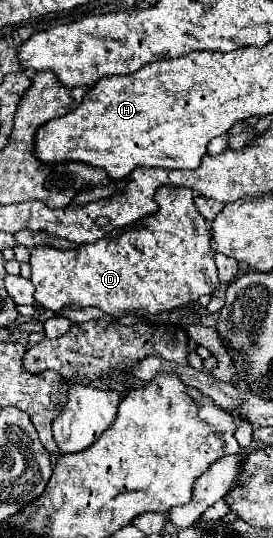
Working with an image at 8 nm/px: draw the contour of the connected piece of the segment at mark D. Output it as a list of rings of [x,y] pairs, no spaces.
[[[162,186],[156,192],[158,212],[128,224],[126,228],[118,228],[110,232],[106,238],[96,244],[78,246],[76,250],[56,250],[52,246],[34,246],[30,252],[32,266],[32,284],[36,288],[36,304],[60,312],[64,308],[82,310],[88,306],[96,306],[114,318],[122,318],[128,314],[160,314],[172,312],[182,304],[198,300],[200,296],[212,294],[218,288],[218,272],[214,264],[214,254],[210,246],[210,232],[206,220],[198,214],[194,206],[194,192],[188,188]]]

